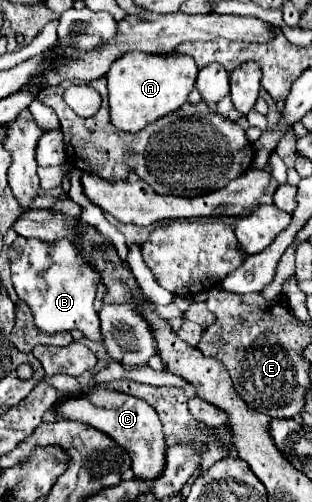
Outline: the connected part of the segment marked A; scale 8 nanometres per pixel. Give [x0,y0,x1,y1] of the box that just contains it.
[108,51,198,133]

